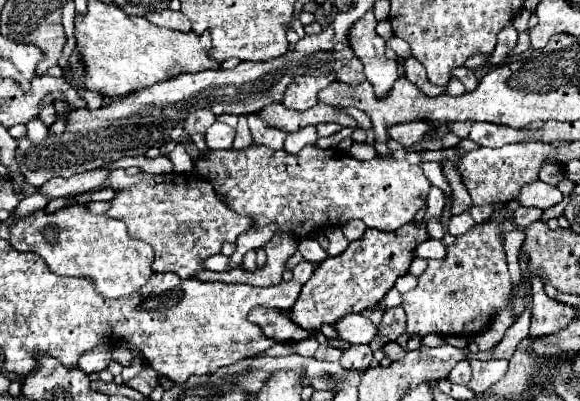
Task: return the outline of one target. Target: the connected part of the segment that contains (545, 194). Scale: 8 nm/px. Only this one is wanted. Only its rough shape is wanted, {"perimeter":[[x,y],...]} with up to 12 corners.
{"perimeter":[[525,186],[517,198],[523,206],[551,208],[563,200],[557,186]]}

